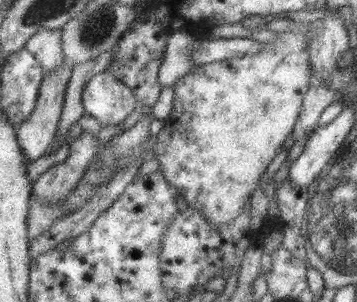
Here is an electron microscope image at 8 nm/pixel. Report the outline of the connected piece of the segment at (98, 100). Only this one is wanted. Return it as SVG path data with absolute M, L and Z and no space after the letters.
M105 70L84 83L80 100L85 113L94 117L101 126L121 124L127 116L134 114L134 110L139 106L133 92L117 78L106 74Z

